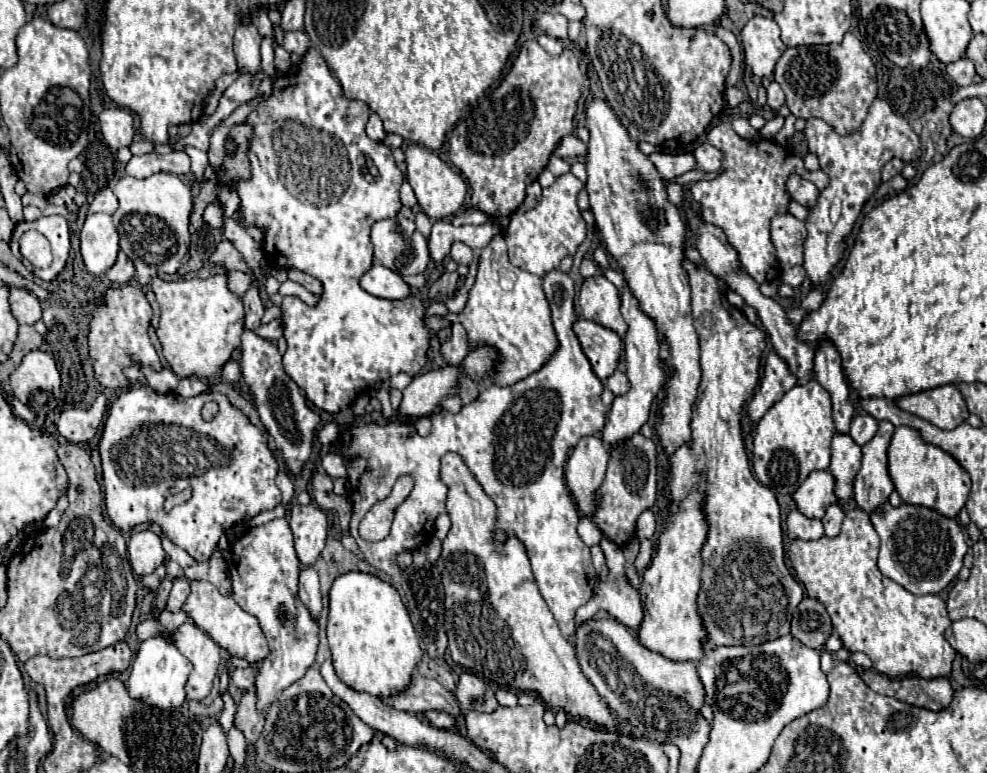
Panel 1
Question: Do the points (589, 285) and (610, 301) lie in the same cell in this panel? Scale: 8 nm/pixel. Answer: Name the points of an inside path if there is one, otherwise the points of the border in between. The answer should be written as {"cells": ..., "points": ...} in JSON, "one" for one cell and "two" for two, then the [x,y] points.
{"cells":"one","points":[[603,290],[610,296]]}

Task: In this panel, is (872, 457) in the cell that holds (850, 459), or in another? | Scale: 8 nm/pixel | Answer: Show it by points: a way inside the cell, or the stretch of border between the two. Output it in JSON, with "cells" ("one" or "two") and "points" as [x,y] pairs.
{"cells":"two","points":[[852,496],[852,486],[855,477],[857,476],[859,469],[861,468],[862,446]]}

